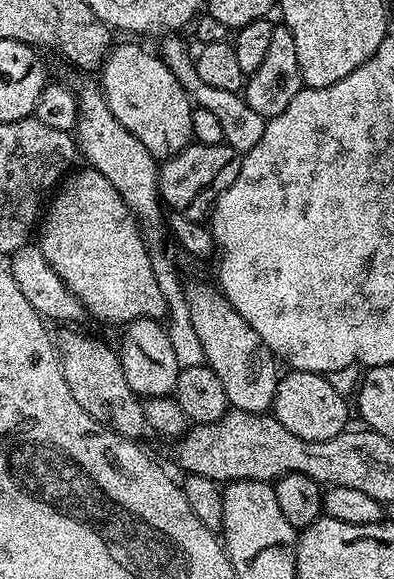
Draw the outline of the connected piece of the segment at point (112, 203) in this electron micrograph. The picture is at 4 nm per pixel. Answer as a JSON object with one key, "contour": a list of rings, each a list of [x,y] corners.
{"contour":[[[92,167],[70,172],[48,202],[37,233],[37,244],[56,274],[64,279],[65,285],[80,299],[86,312],[113,325],[125,325],[136,318],[164,320],[168,316],[168,303],[159,291],[154,277],[150,257],[145,247],[142,228],[136,216],[123,203],[123,199],[111,186],[107,177]]]}

